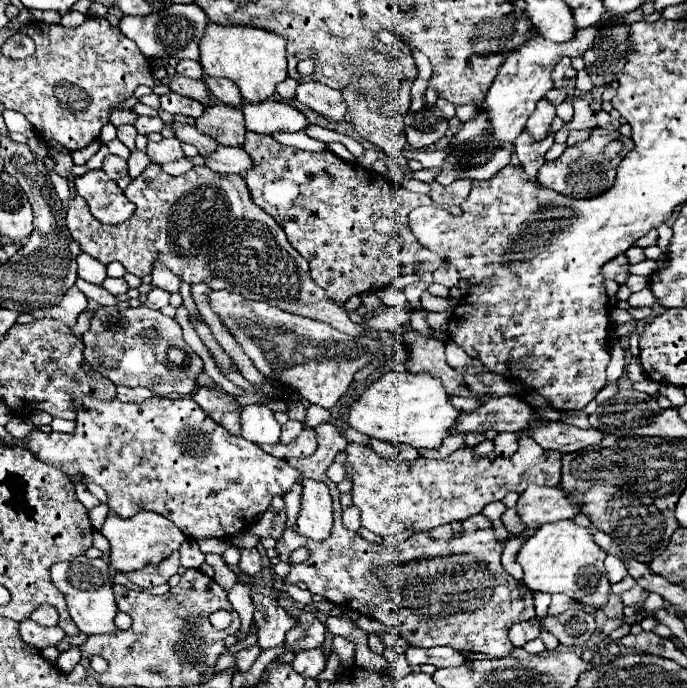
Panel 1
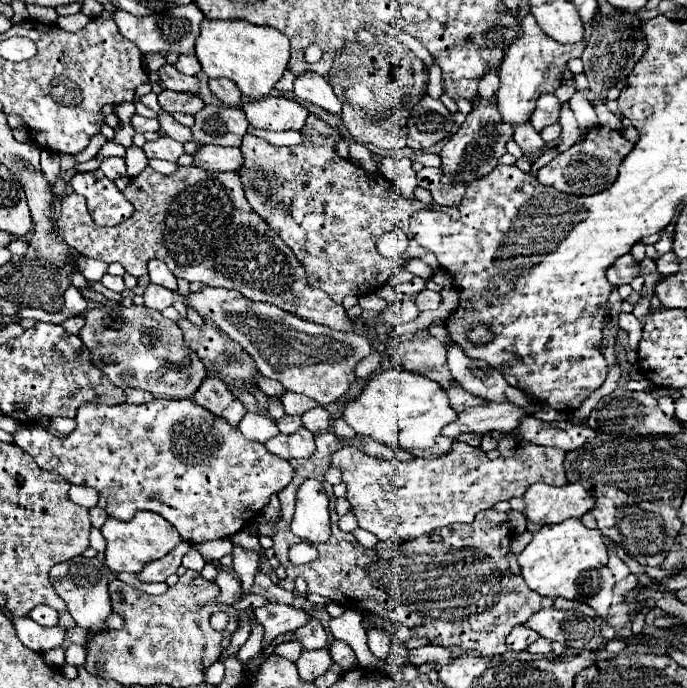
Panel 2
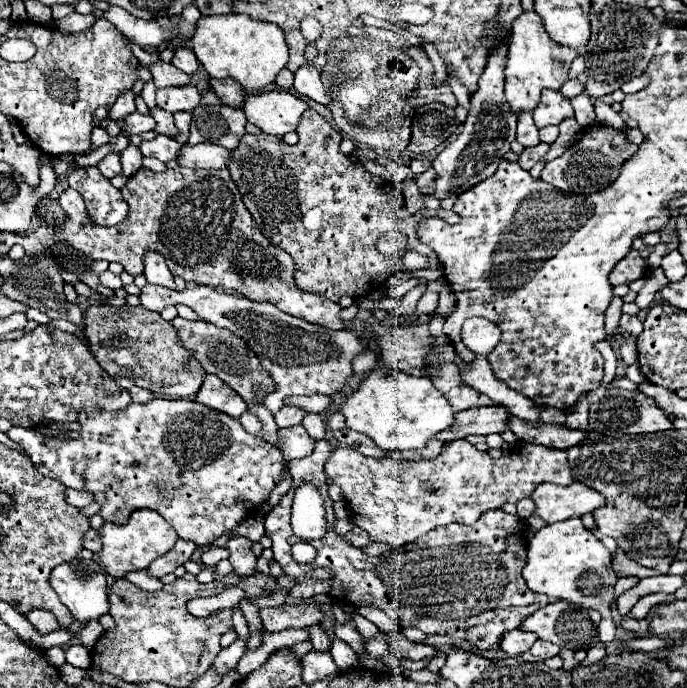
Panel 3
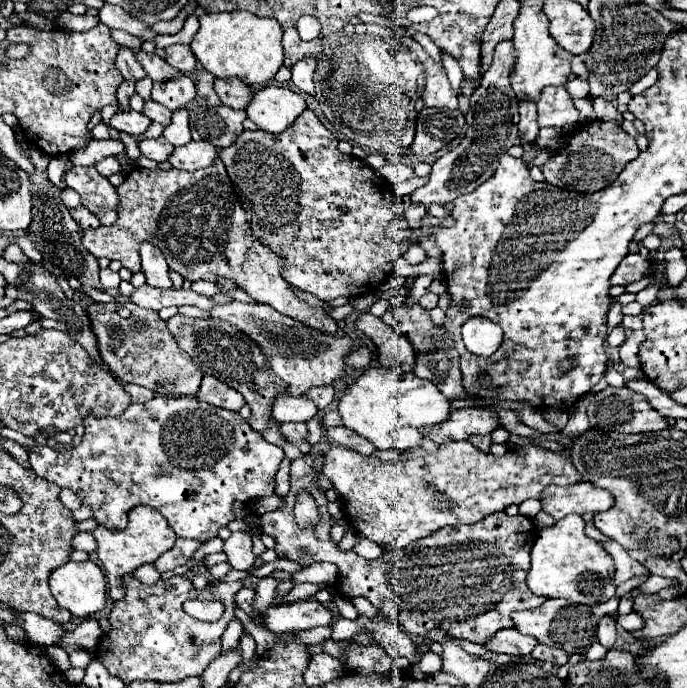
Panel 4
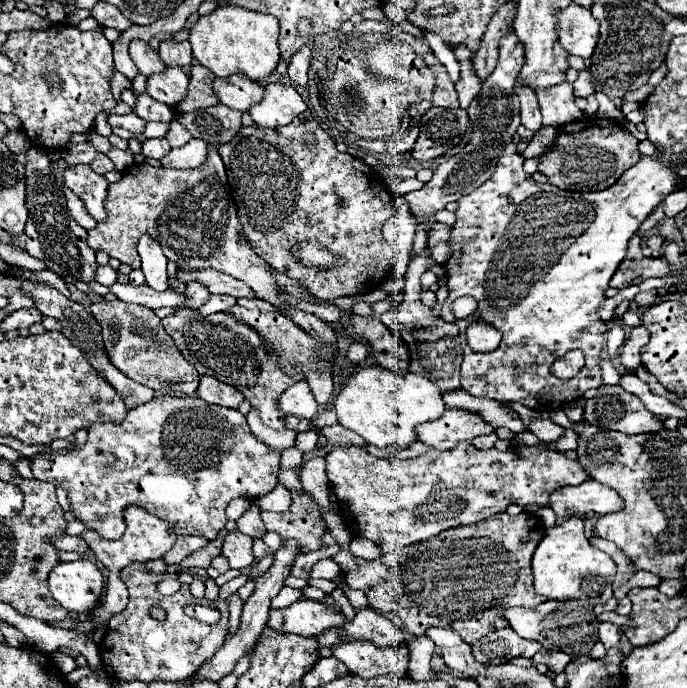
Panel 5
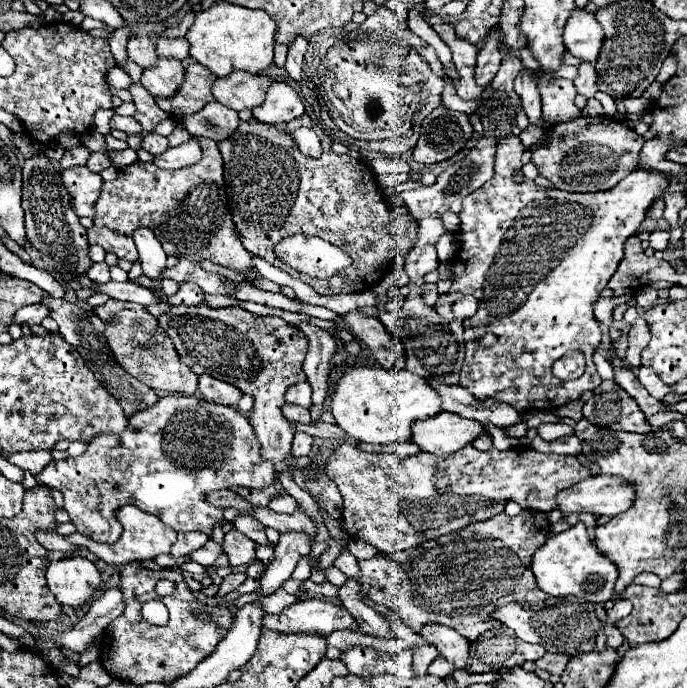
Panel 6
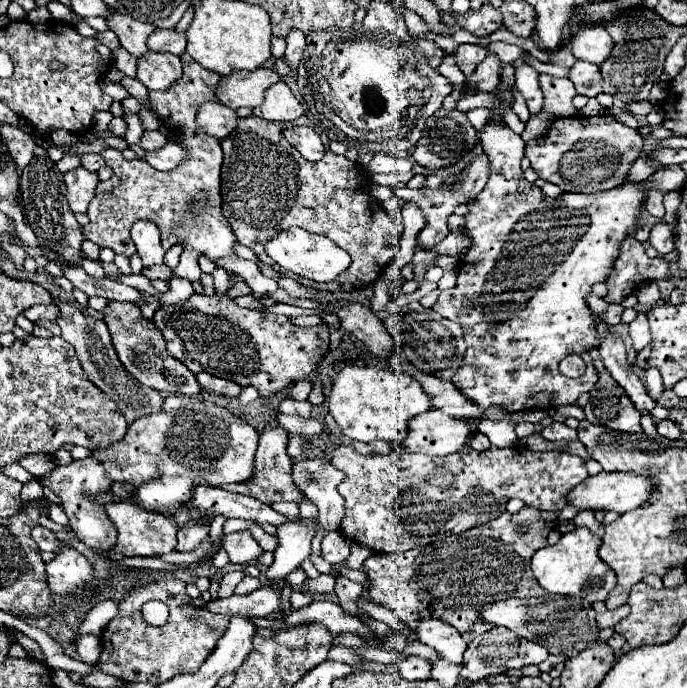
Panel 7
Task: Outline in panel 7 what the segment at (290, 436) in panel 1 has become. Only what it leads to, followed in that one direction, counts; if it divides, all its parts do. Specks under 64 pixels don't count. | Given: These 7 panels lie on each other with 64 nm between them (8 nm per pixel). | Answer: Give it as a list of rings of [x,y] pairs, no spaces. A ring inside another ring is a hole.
[[[300,380],[292,386],[292,390],[288,392],[288,396],[292,400],[308,400],[310,396],[310,390],[312,390],[312,382],[310,380]]]

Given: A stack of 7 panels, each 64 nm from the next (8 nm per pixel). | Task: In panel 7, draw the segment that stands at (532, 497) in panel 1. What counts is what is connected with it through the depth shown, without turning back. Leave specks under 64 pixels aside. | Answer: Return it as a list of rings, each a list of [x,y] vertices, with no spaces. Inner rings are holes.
[[[600,472],[598,476],[588,476],[584,482],[580,482],[572,492],[568,492],[566,500],[570,506],[578,510],[594,510],[594,512],[618,512],[624,514],[628,510],[638,508],[650,492],[650,482],[644,476],[626,474],[626,472]]]

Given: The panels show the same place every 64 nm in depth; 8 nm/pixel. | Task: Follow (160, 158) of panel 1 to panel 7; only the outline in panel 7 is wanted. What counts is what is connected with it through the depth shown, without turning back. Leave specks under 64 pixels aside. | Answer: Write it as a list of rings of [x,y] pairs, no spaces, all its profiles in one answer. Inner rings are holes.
[[[154,130],[154,132],[144,132],[144,136],[142,136],[142,140],[140,140],[140,148],[152,152],[152,150],[162,148],[166,142],[168,142],[168,138],[166,138],[164,134],[160,134],[158,130]]]

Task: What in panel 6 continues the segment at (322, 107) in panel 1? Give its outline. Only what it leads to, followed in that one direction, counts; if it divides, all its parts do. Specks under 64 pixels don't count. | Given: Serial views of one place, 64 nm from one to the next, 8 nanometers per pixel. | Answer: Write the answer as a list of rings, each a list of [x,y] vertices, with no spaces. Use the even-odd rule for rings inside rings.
[[[296,38],[294,44],[288,48],[288,60],[286,60],[286,72],[292,80],[300,82],[302,80],[302,66],[304,66],[304,54],[308,48],[308,40]]]

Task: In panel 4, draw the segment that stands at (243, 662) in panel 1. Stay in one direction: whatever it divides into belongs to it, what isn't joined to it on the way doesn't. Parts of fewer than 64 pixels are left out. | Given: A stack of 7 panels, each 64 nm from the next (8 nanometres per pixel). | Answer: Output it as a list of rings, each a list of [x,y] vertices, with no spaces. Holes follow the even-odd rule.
[[[242,588],[238,594],[236,594],[236,604],[246,612],[246,614],[256,614],[254,608],[252,608],[252,600],[254,600],[254,590],[248,590],[248,588]]]

